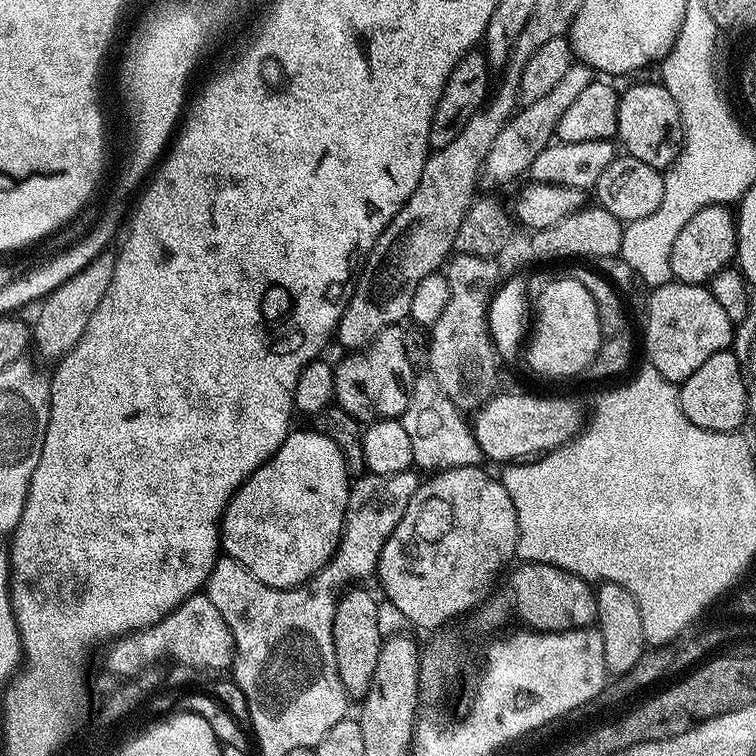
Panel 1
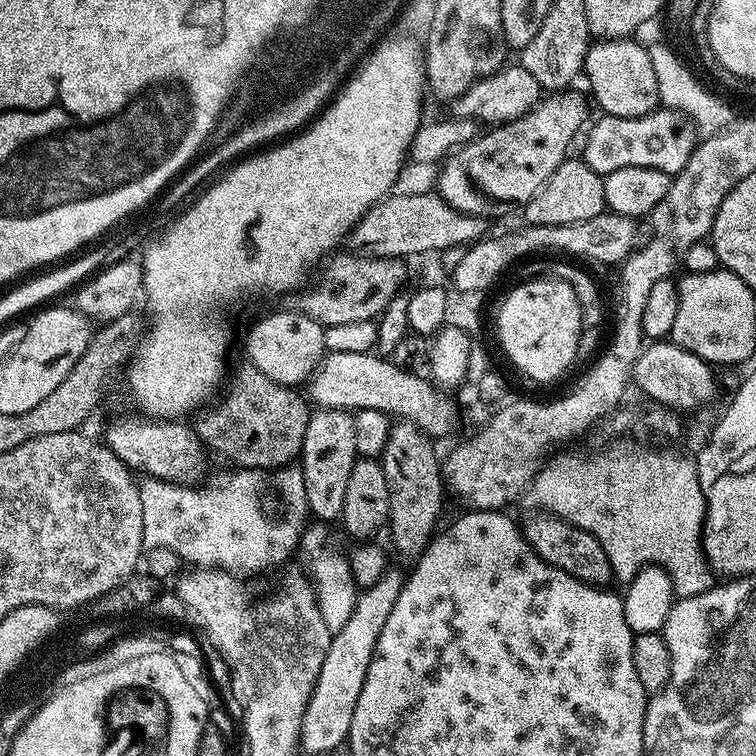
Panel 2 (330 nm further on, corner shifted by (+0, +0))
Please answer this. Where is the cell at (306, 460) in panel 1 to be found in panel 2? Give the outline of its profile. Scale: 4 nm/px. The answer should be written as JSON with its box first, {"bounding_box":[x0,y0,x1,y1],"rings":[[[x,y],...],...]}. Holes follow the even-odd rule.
{"bounding_box":[102,414,206,485],"rings":[[[143,414],[136,416],[120,416],[108,424],[102,435],[103,443],[133,473],[145,477],[166,480],[170,483],[195,485],[203,481],[204,454],[206,447],[196,433],[195,427],[175,420],[158,420]]]}

